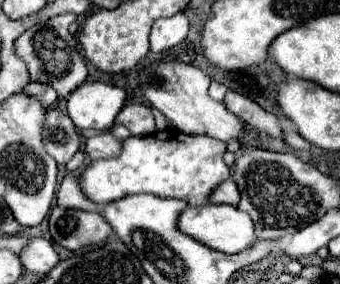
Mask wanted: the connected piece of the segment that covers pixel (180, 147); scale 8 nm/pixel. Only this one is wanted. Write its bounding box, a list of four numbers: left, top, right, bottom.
[57,130,230,211]

